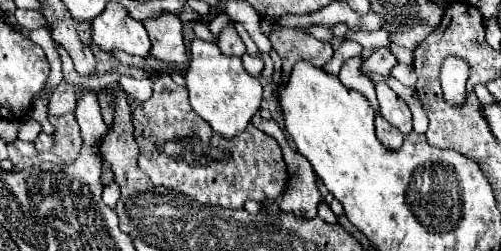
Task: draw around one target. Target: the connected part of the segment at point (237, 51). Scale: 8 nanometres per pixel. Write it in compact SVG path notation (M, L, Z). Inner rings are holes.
M225 27L217 39L217 45L221 49L223 55L233 55L233 57L241 57L245 55L245 43L241 41L241 37L237 35L237 31L233 27Z

